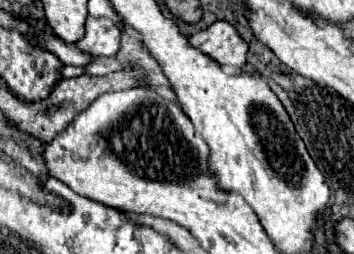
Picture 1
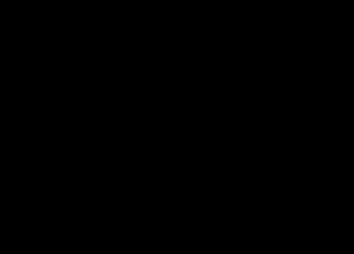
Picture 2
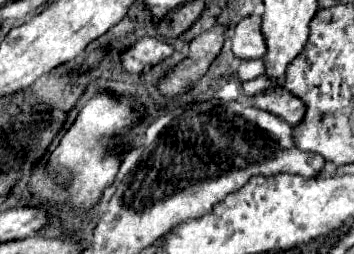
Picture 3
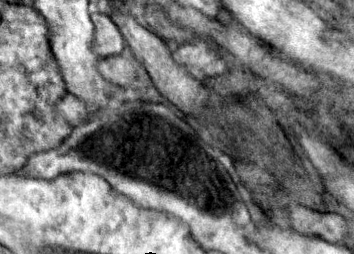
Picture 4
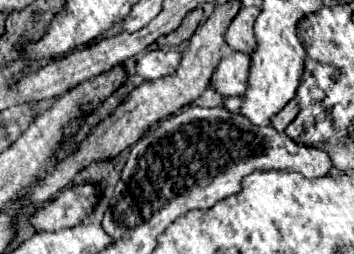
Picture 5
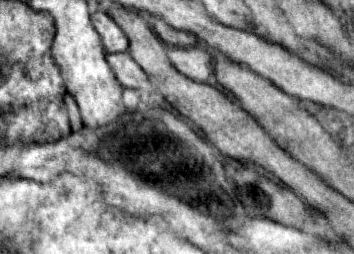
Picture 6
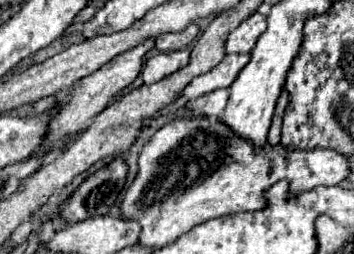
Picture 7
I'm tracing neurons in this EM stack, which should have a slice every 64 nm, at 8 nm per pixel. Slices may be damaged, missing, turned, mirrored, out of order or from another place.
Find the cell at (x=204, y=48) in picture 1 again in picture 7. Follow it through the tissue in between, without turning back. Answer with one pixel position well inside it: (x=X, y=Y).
(x=158, y=67)

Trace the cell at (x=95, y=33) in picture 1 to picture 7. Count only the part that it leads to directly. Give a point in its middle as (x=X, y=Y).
(x=243, y=40)

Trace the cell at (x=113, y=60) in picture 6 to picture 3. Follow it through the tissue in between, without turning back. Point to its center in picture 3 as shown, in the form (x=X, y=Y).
(x=249, y=70)

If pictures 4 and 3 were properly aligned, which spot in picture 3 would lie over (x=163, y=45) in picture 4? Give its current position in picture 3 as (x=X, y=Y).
(x=189, y=46)

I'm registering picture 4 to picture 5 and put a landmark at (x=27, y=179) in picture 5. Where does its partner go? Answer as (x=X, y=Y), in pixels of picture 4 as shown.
(x=324, y=185)

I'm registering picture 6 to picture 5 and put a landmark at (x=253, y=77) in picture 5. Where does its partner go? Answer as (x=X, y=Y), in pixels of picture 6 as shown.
(x=104, y=72)

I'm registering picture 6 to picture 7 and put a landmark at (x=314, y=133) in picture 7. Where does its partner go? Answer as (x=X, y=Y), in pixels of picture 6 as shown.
(x=38, y=128)

